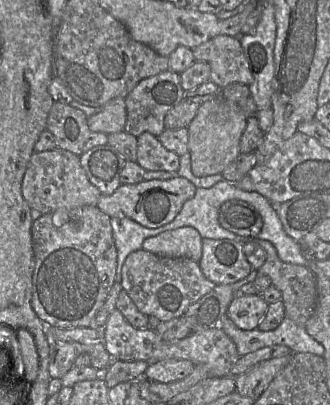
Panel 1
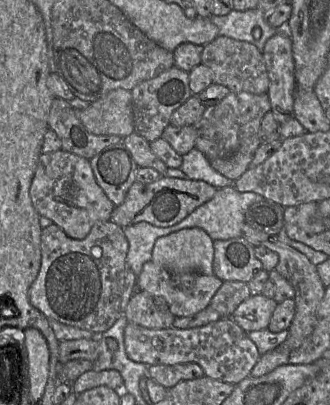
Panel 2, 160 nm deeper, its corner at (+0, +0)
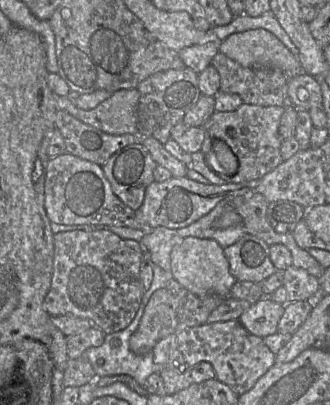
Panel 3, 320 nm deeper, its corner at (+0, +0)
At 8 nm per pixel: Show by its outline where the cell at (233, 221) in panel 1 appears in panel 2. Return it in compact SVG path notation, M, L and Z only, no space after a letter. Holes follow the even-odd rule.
M262 201L252 204L244 214L244 221L252 228L270 236L277 236L284 228L285 207Z

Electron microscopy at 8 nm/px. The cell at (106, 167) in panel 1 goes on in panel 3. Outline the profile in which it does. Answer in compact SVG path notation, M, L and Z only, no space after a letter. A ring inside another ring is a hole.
M138 142L114 153L102 169L114 194L136 211L143 204L147 187L154 182L157 166L146 147Z

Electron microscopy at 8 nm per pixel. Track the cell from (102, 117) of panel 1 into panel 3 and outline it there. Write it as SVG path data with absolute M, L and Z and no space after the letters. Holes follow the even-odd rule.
M120 89L91 110L78 108L64 96L56 97L58 109L65 110L85 124L112 135L138 134L139 92Z

